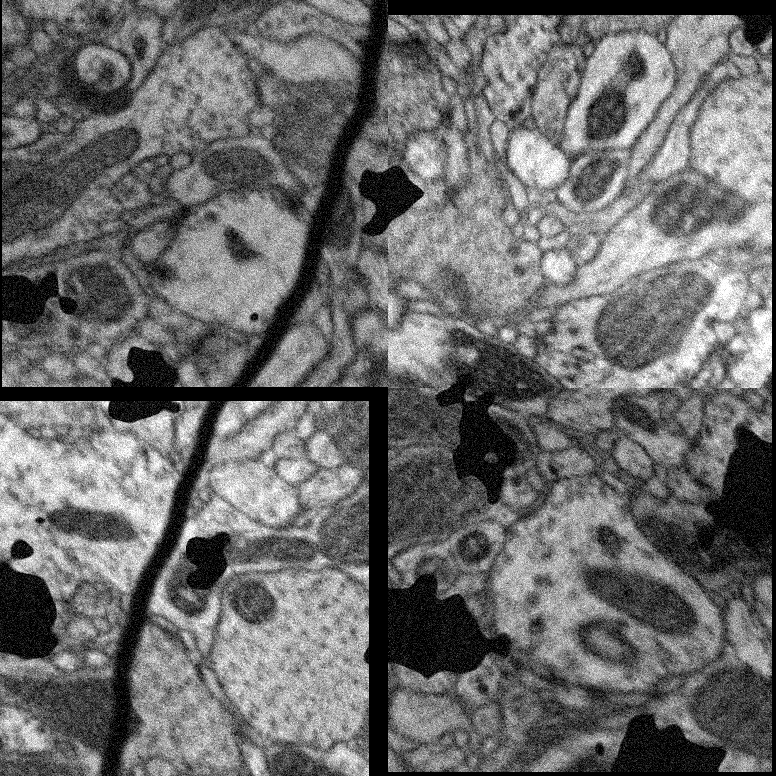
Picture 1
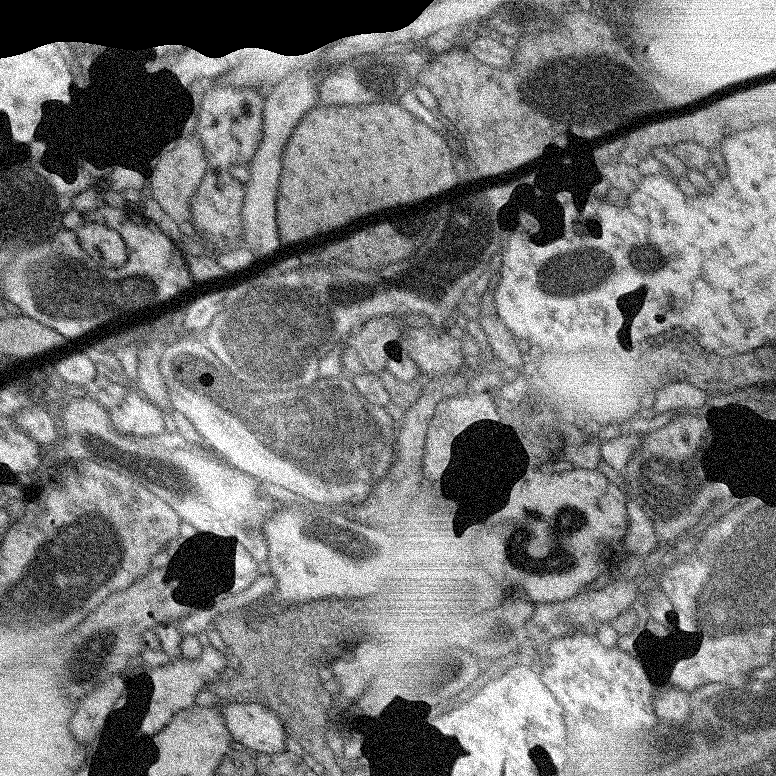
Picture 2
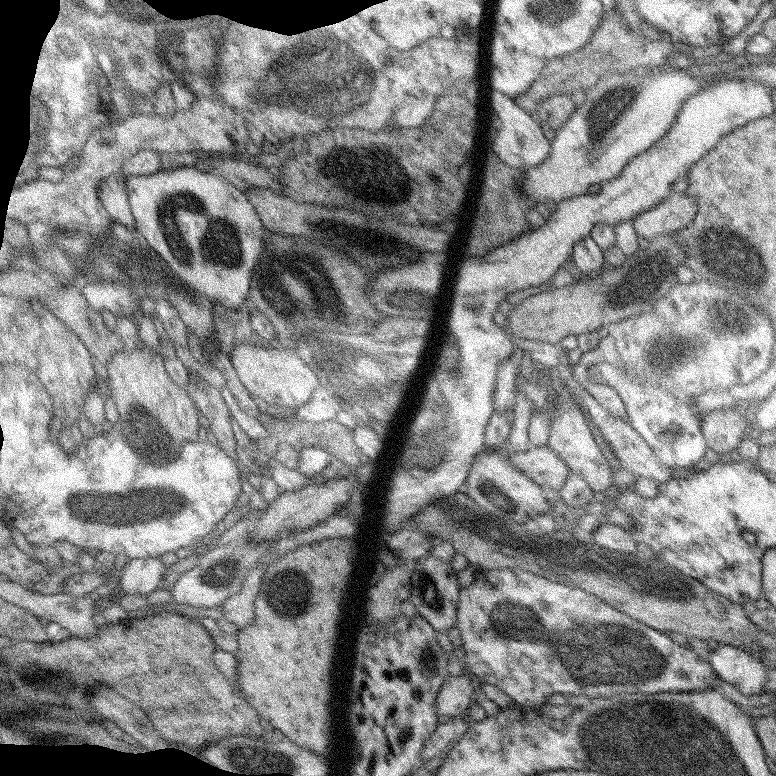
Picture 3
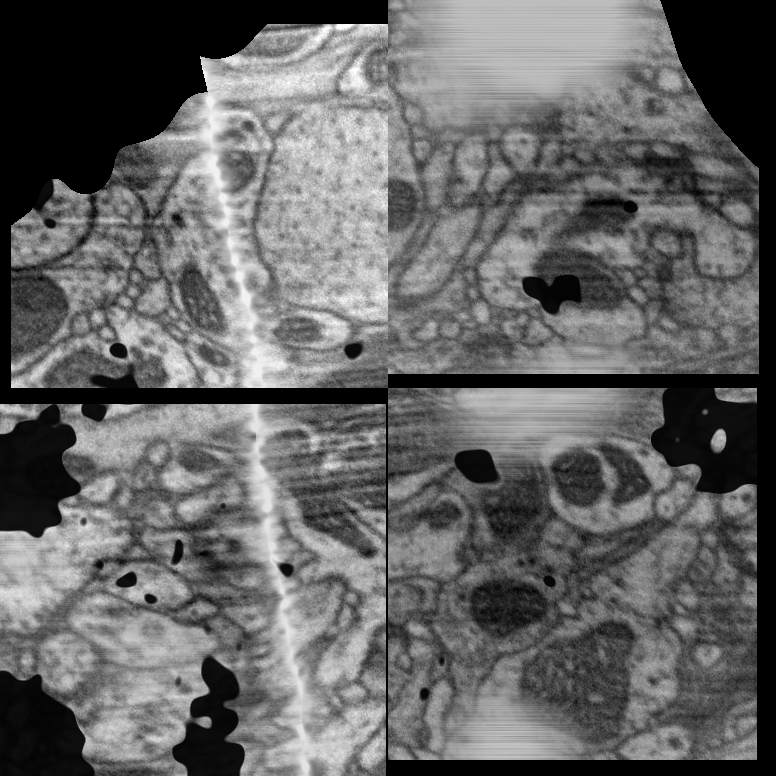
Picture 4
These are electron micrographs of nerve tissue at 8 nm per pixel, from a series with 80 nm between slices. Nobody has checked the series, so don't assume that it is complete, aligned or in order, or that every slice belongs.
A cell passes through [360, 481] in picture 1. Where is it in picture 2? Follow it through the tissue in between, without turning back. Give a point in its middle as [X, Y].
[365, 350]

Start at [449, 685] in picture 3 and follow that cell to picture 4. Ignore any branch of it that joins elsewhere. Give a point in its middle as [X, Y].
[152, 301]

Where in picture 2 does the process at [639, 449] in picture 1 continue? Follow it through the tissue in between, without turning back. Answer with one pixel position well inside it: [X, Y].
[76, 367]

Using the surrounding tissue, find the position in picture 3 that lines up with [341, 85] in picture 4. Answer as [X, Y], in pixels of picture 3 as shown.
[302, 775]

